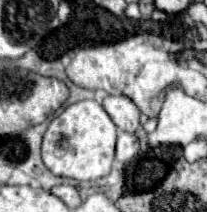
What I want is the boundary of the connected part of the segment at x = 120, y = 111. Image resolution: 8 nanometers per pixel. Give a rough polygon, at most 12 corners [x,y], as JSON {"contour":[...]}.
{"contour":[[108,95],[104,109],[122,129],[134,133],[140,109],[126,95]]}

